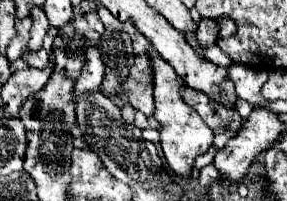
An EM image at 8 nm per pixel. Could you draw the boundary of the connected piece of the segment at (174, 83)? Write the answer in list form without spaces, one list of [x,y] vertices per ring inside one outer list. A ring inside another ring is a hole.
[[[117,23],[117,27],[121,27],[123,31],[129,33],[131,41],[133,41],[133,51],[135,55],[147,53],[151,67],[153,67],[153,97],[155,97],[155,113],[153,117],[161,123],[161,147],[165,153],[165,159],[169,163],[169,167],[173,169],[173,173],[181,175],[181,177],[189,177],[191,169],[193,169],[193,161],[197,155],[205,153],[211,147],[213,141],[213,133],[209,131],[209,127],[205,123],[201,123],[201,117],[195,113],[195,109],[191,109],[185,101],[183,101],[183,91],[187,89],[185,81],[175,73],[175,69],[157,55],[157,51],[153,51],[153,47],[149,45],[149,41],[145,41],[145,37],[141,37],[141,33],[137,33],[137,29],[133,29],[133,25],[125,25],[125,23]]]

